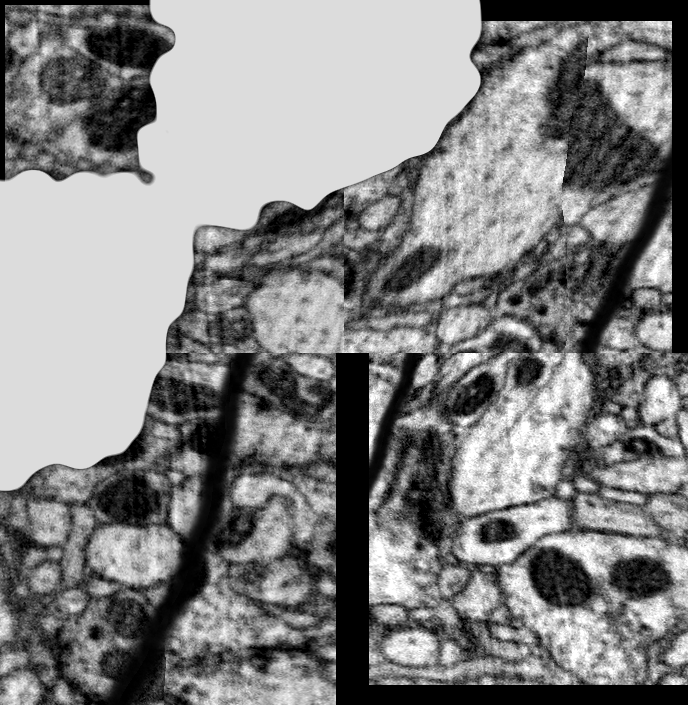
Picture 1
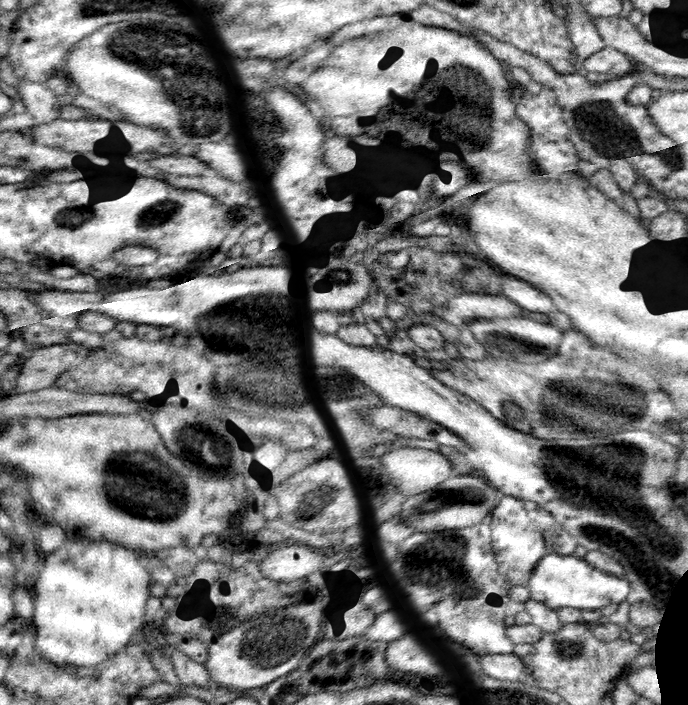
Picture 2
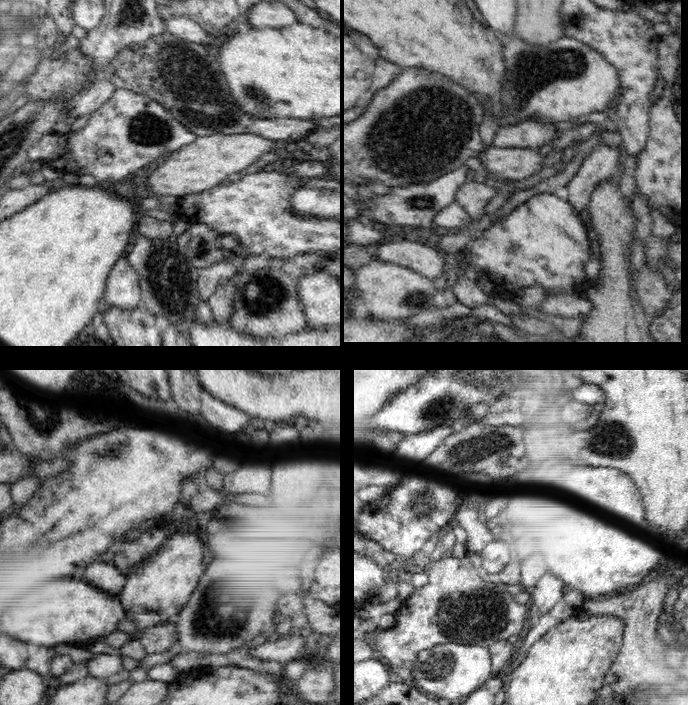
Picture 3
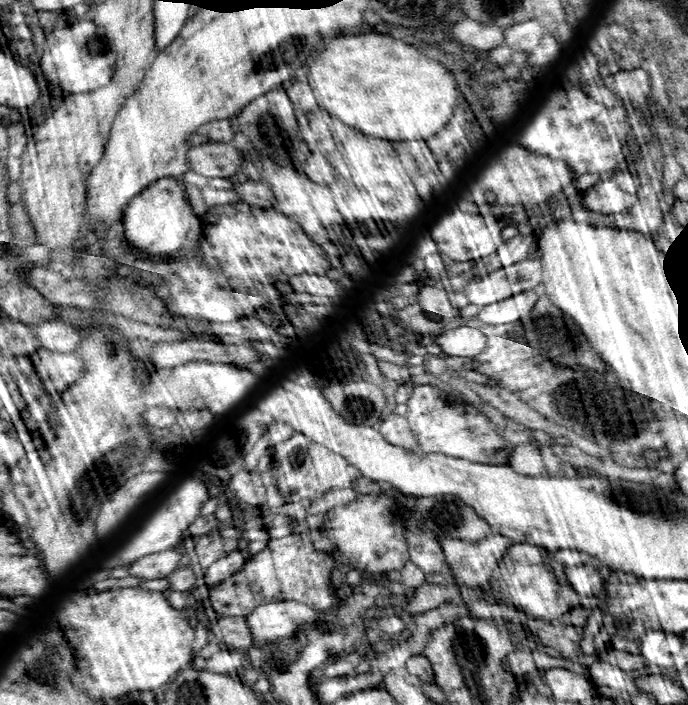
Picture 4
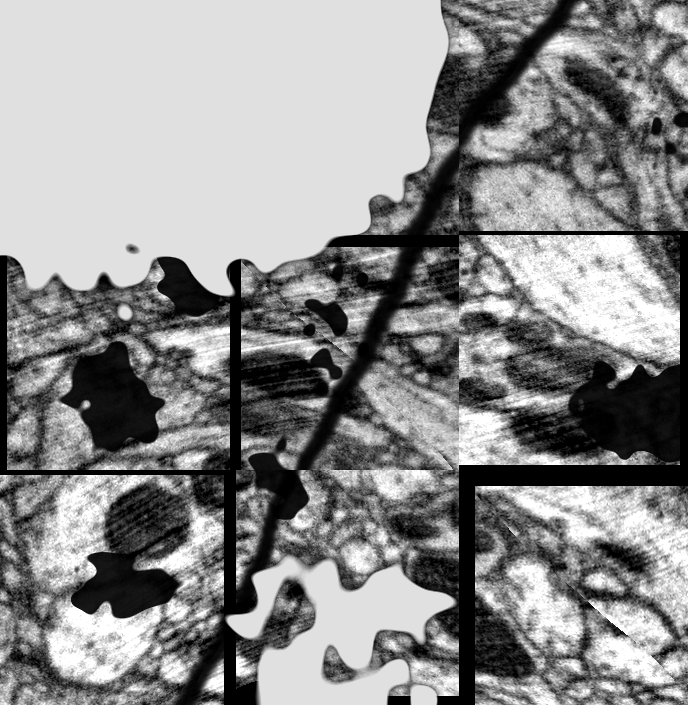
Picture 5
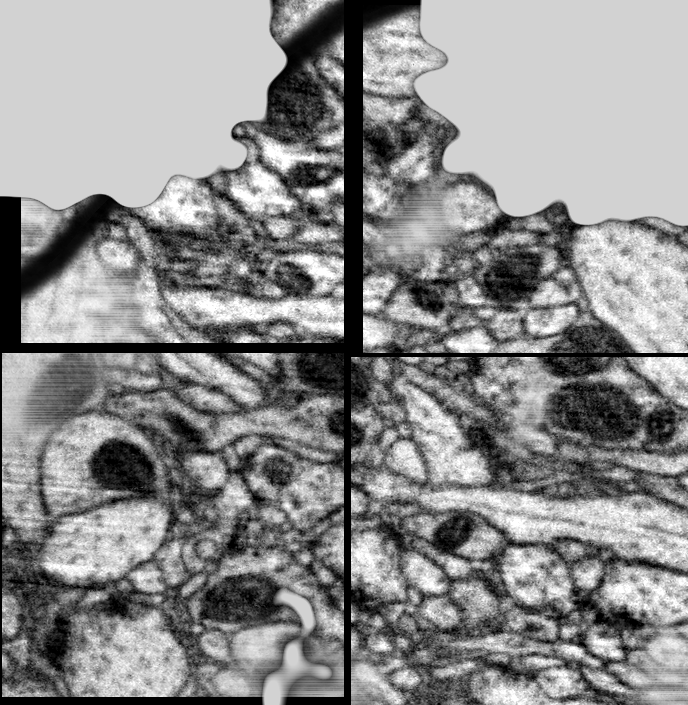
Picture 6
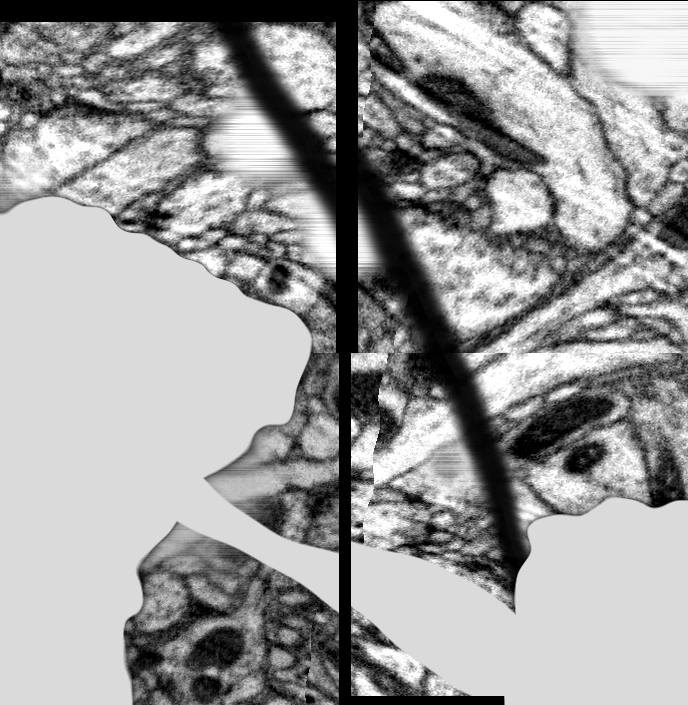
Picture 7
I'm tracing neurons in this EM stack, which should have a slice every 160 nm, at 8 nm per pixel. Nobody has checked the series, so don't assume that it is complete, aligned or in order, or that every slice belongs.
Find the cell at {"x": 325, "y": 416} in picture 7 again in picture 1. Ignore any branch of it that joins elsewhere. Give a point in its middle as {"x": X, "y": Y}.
{"x": 266, "y": 490}

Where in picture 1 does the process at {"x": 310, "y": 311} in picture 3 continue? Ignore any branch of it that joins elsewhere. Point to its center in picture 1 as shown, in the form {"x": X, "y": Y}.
{"x": 414, "y": 648}

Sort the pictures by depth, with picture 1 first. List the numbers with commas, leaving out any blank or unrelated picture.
1, 2, 5, 3, 6, 4, 7

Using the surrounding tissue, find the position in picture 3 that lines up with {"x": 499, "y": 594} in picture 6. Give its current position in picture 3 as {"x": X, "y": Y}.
{"x": 202, "y": 605}

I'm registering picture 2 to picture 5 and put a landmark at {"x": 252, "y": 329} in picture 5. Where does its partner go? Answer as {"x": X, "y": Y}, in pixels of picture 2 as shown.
{"x": 243, "y": 272}

